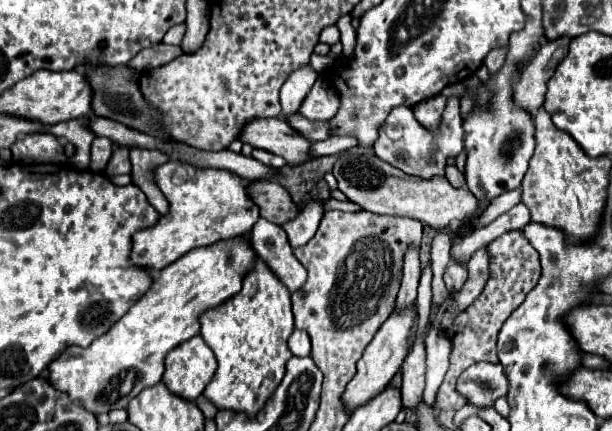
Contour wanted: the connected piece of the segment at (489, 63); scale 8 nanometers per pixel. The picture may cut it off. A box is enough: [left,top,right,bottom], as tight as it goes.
[485,48,505,72]

